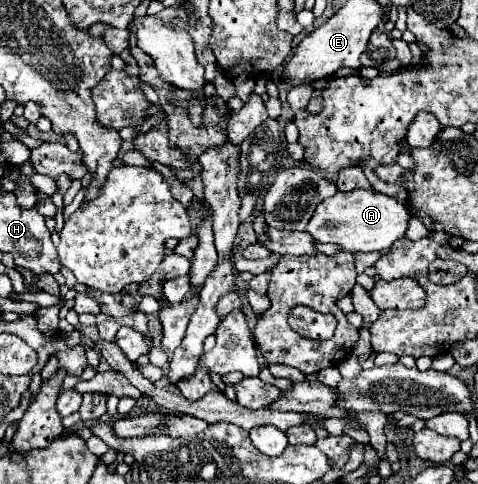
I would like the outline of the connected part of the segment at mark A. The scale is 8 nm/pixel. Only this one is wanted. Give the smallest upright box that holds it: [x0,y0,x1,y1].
[307,189,411,253]

